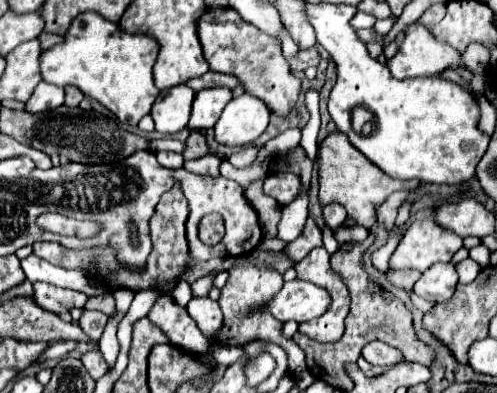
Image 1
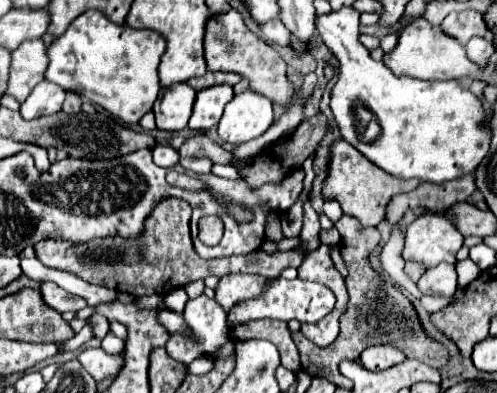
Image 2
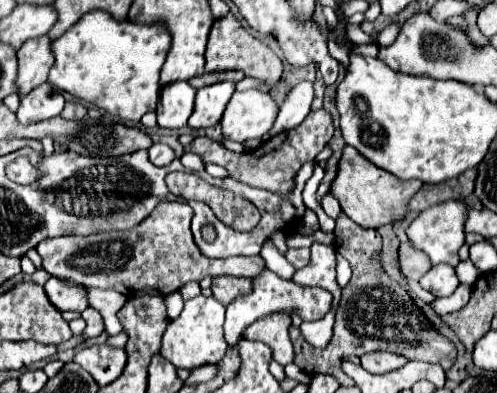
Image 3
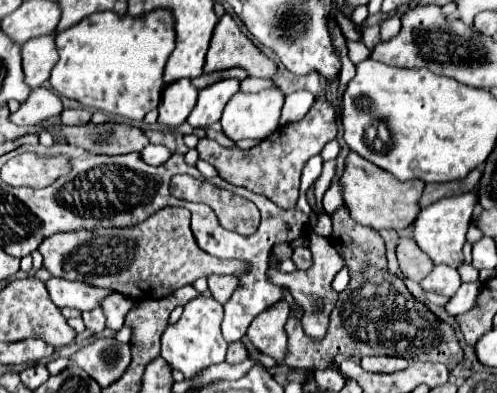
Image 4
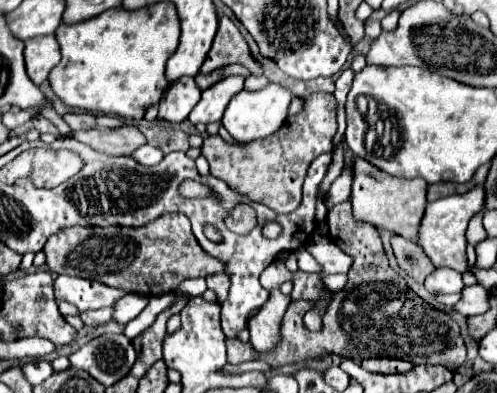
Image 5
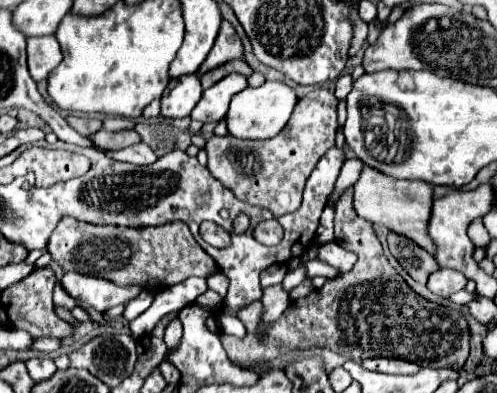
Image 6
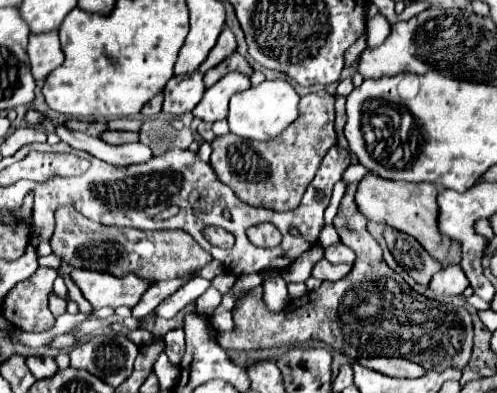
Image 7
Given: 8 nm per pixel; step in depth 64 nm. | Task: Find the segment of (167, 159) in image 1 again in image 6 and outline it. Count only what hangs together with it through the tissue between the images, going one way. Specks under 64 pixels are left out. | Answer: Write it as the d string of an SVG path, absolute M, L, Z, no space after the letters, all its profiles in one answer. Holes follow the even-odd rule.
M140 142L140 144L134 144L132 148L124 148L120 152L106 152L106 156L112 156L114 160L124 160L124 162L132 162L132 164L138 164L138 166L148 166L148 164L154 164L156 162L156 154L154 150Z

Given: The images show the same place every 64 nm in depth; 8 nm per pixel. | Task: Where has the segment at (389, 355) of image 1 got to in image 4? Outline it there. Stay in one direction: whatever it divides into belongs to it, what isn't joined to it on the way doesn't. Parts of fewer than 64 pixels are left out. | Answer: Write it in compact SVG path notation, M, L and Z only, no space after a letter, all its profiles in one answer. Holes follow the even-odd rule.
M366 356L362 358L362 368L368 372L398 372L404 370L410 362L394 356Z

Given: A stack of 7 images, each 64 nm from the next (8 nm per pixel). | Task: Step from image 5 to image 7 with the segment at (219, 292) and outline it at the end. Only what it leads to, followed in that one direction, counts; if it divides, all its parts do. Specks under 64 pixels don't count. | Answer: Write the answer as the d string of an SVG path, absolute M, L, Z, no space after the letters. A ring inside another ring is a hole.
M224 272L224 274L220 274L220 276L216 276L216 278L212 278L210 280L212 282L212 286L220 292L220 294L226 294L232 286L234 286L234 282L236 282L236 278L230 274L230 272Z

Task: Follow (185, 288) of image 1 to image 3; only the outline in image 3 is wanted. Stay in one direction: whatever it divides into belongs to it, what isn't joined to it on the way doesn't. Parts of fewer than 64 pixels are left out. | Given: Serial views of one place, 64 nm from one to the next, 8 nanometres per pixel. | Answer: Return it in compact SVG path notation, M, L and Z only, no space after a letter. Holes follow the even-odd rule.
M174 292L174 294L166 296L166 298L164 298L164 302L166 302L166 308L168 308L168 318L170 318L170 320L178 318L178 316L180 316L180 312L182 312L182 306L184 306L182 294L180 294L180 292Z

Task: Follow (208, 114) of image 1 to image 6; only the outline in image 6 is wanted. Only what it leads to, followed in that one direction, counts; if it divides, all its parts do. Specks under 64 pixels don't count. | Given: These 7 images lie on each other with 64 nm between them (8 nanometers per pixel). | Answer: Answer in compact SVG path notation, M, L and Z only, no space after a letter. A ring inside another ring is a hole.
M228 74L224 80L216 82L208 90L202 92L200 102L194 106L190 118L200 120L200 122L220 122L226 112L230 98L246 88L246 76L240 74Z

